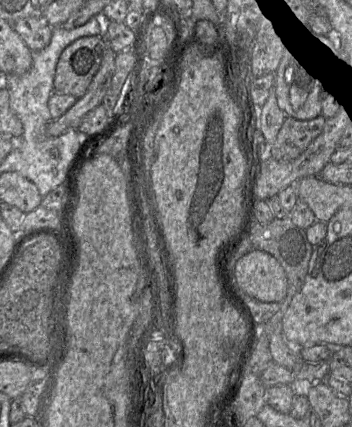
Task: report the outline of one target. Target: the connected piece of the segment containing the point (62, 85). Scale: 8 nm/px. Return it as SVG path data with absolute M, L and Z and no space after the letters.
M84 36L61 53L53 81L54 91L79 99L86 93L98 71L107 41L103 36Z

